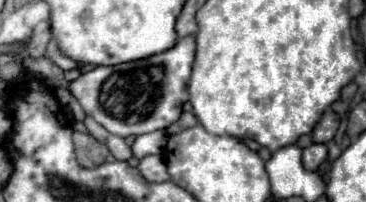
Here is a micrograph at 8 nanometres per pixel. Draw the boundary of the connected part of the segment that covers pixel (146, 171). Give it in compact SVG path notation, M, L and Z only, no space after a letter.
M145 156L139 160L139 172L143 174L143 178L147 182L165 182L169 180L169 174L167 174L167 166L165 166L165 160L163 156Z

